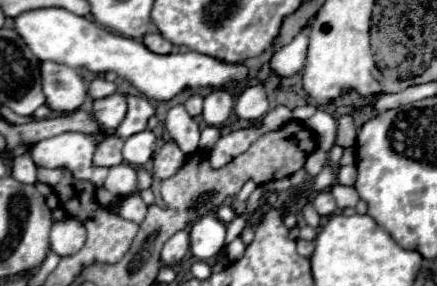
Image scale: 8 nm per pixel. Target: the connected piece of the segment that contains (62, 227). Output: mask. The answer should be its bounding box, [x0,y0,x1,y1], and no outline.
[49,219,87,257]

